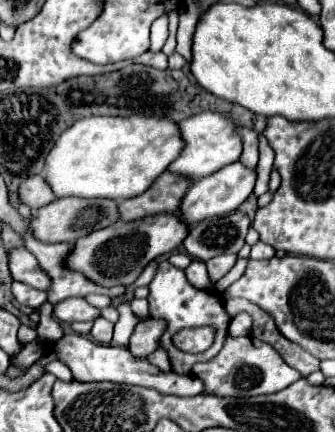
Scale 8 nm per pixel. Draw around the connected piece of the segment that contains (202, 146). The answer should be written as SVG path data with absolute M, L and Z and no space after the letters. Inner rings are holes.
M200 112L200 114L194 114L192 118L186 118L184 122L180 122L180 132L186 142L186 148L182 150L180 158L176 158L170 164L168 170L184 174L192 180L198 180L202 176L214 174L216 170L236 162L242 154L242 140L240 140L238 128L240 126L228 114L222 114L222 112Z

